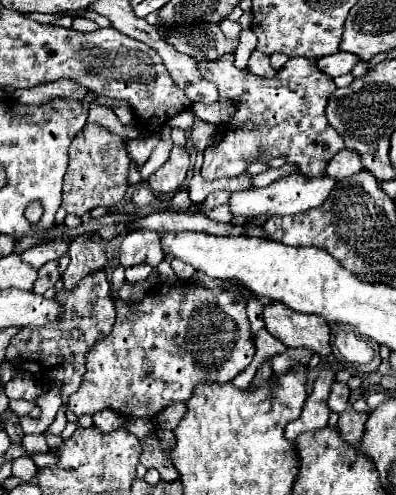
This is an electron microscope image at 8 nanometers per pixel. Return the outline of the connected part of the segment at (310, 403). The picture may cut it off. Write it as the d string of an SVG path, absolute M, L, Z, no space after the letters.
M322 368L318 378L314 380L312 394L304 402L300 418L296 418L286 426L286 436L290 442L294 442L296 436L302 432L318 430L328 424L328 418L330 418L328 396L330 396L332 384L336 384L336 372L332 368Z

